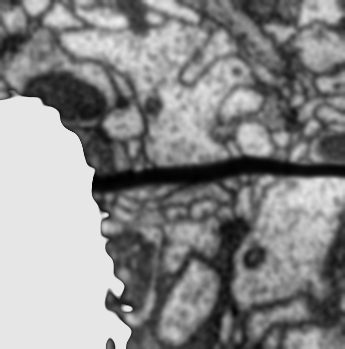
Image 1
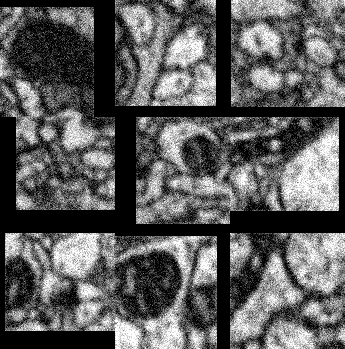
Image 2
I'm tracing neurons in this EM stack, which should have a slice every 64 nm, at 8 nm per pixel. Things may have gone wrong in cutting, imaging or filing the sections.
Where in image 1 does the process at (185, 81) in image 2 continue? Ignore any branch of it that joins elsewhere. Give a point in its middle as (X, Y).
(126, 122)

